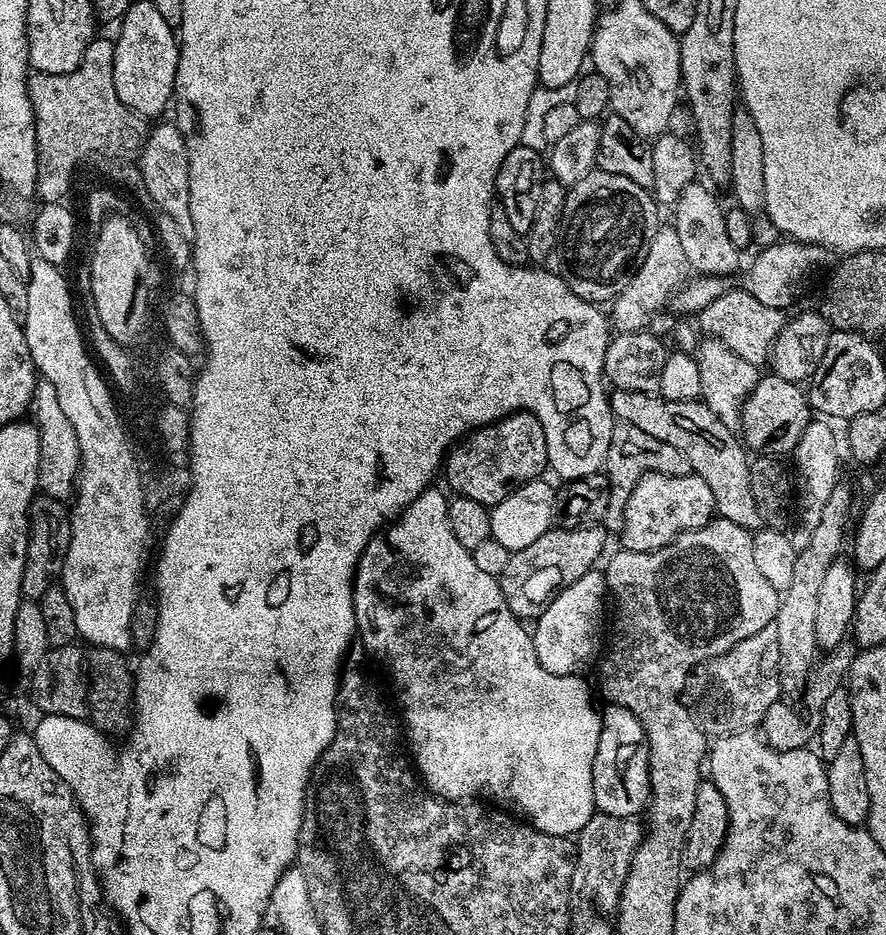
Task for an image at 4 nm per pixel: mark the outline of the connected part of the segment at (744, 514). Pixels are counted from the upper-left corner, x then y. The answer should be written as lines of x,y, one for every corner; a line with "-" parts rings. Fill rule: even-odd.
616,390
611,393
610,403
613,417
619,423
638,426
638,430
646,430
646,434
658,438
658,442
667,442
674,446
674,450
682,450
682,454
686,454
686,462
690,462
692,472
710,486
719,519
729,520
749,530
761,527
758,506
754,506
754,494
750,490
749,461
744,460
745,445
741,437
728,428
718,414
714,414
714,410
700,400
674,402
650,392

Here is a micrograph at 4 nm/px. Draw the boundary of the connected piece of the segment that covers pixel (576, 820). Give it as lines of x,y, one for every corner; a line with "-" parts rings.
436,486
429,487
413,504
409,504
397,519
373,536
366,546
356,567
356,576
352,579
352,601
358,640
364,643
364,648
370,655
377,656
388,667
393,682
400,687
400,700
404,703
402,728
406,733
406,744
410,749
415,771
423,787
431,795
449,802
468,802
480,796
493,796
497,805
519,814
539,832
565,838
575,837
597,811
592,785
592,763
598,750
600,712
592,705
592,692
588,689
587,682
580,680
579,675
550,674
550,670
546,670
546,666
538,662
532,633
527,632
520,617
512,613
510,606
506,606
499,579
478,570
471,551
464,548
458,538
454,538
454,530
450,530
448,502
449,497
443,496

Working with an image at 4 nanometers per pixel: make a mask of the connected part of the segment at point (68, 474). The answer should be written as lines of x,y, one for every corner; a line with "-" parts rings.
37,379
36,390
32,393
30,407
32,407
33,416
31,419
38,430
38,442
40,443
40,457
38,458
39,491
43,495
61,502
71,501
77,491
80,474
78,434
74,430
74,426
70,426
70,418
66,418
66,413
63,412
62,405
58,402
58,390
54,390
54,386
48,380

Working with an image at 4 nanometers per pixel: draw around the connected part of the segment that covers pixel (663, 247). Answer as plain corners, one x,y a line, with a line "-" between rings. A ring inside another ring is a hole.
657,227
654,238
646,250
646,254
639,261
638,267
632,272
630,282
611,301
610,324
617,333
643,332
648,324
676,295
678,289
685,283
690,269
682,241
678,238
675,227

